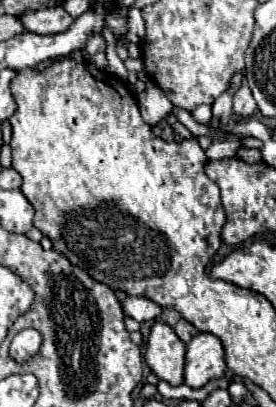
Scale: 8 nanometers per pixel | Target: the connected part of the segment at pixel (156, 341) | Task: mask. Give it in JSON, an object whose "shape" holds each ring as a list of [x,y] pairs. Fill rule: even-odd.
{"shape":[[[156,320],[152,324],[152,330],[146,342],[144,360],[148,368],[160,380],[166,380],[172,386],[178,386],[184,382],[184,354],[186,354],[186,346],[176,336],[176,332],[162,320]]]}

